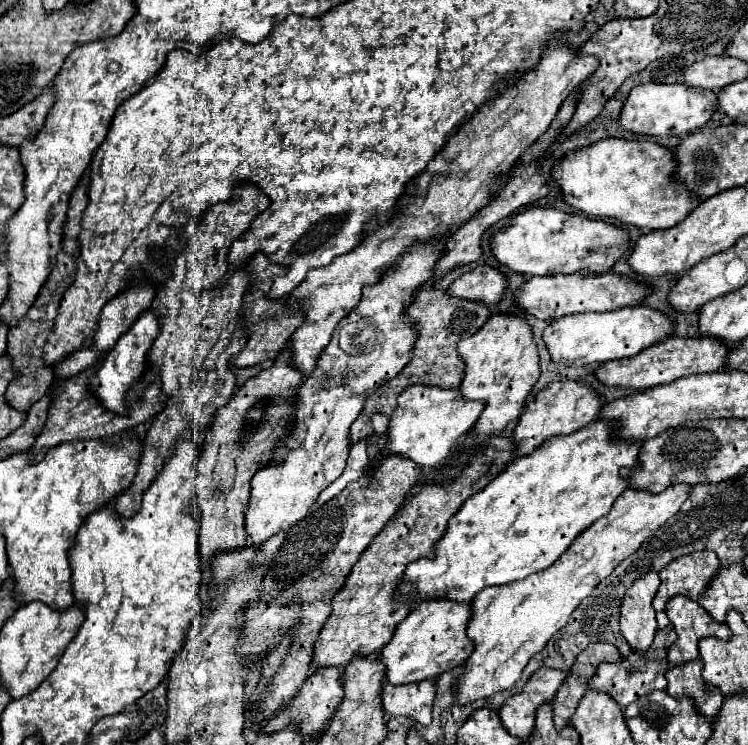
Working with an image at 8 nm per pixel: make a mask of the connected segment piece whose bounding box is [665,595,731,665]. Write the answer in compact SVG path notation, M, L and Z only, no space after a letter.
M675 595L667 605L665 613L673 623L677 641L667 649L669 665L681 665L697 659L697 643L703 637L715 635L719 639L729 639L731 629L725 623L715 623L715 619L693 599Z

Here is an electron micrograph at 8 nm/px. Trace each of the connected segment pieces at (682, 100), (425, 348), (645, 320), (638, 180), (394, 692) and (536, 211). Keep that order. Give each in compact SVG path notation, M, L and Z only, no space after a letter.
M641 83L631 89L619 121L625 131L647 137L661 137L661 135L685 137L701 129L717 111L717 107L719 103L713 91L703 91L681 83Z
M435 285L423 287L417 293L415 303L411 303L411 307L407 309L407 315L417 323L417 329L419 329L419 339L413 349L413 359L407 363L407 367L395 379L381 385L367 399L365 409L361 411L359 419L351 427L351 441L357 443L357 441L365 439L367 435L371 435L371 431L373 431L371 417L375 413L383 413L385 417L391 417L391 413L395 411L395 401L397 401L399 393L411 385L421 383L421 385L437 385L443 389L457 389L459 381L463 381L463 359L457 353L457 343L463 337L477 333L477 329L483 327L483 323L489 319L489 313L491 313L489 307L479 301L467 301L467 299L453 297L445 289L435 289Z
M633 305L617 311L559 317L543 331L543 341L555 363L601 365L611 359L633 357L643 349L663 341L671 333L673 333L673 323L665 313L651 309L647 305Z
M613 137L601 139L577 151L569 151L553 171L553 179L563 189L565 201L571 207L583 211L589 217L611 217L625 225L635 225L643 231L669 229L681 223L699 205L699 201L691 201L691 193L687 193L683 185L671 181L673 175L675 175L675 155L671 149L657 145L653 141L629 141Z
M435 681L419 685L385 685L383 709L389 715L409 715L421 725L431 723L431 707L435 699Z
M533 207L517 215L517 225L509 225L509 229L501 229L493 233L491 251L499 259L501 265L523 273L525 277L535 275L557 275L557 273L577 273L577 271L591 271L591 273L607 273L613 265L625 255L629 249L629 231L623 227L615 227L607 221L589 219L579 213L563 213L557 209Z

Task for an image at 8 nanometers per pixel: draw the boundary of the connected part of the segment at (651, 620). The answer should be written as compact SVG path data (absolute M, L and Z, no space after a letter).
M649 571L633 581L633 585L623 595L623 599L627 599L627 643L635 651L647 651L653 643L657 621L651 601L659 589L659 583L659 575Z

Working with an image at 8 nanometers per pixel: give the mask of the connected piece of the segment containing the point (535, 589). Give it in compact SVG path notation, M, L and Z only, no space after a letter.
M677 484L675 489L665 489L663 493L635 493L627 489L621 493L613 509L599 517L591 529L585 529L575 537L575 545L543 573L525 577L523 581L513 581L511 585L497 585L479 591L473 599L473 617L467 635L475 643L475 651L465 663L465 673L455 685L455 697L459 703L471 703L477 699L487 699L493 693L511 689L529 659L539 653L553 633L567 625L571 613L611 571L639 549L639 545L655 533L669 517L673 517L683 501L688 499L694 488L687 484Z

